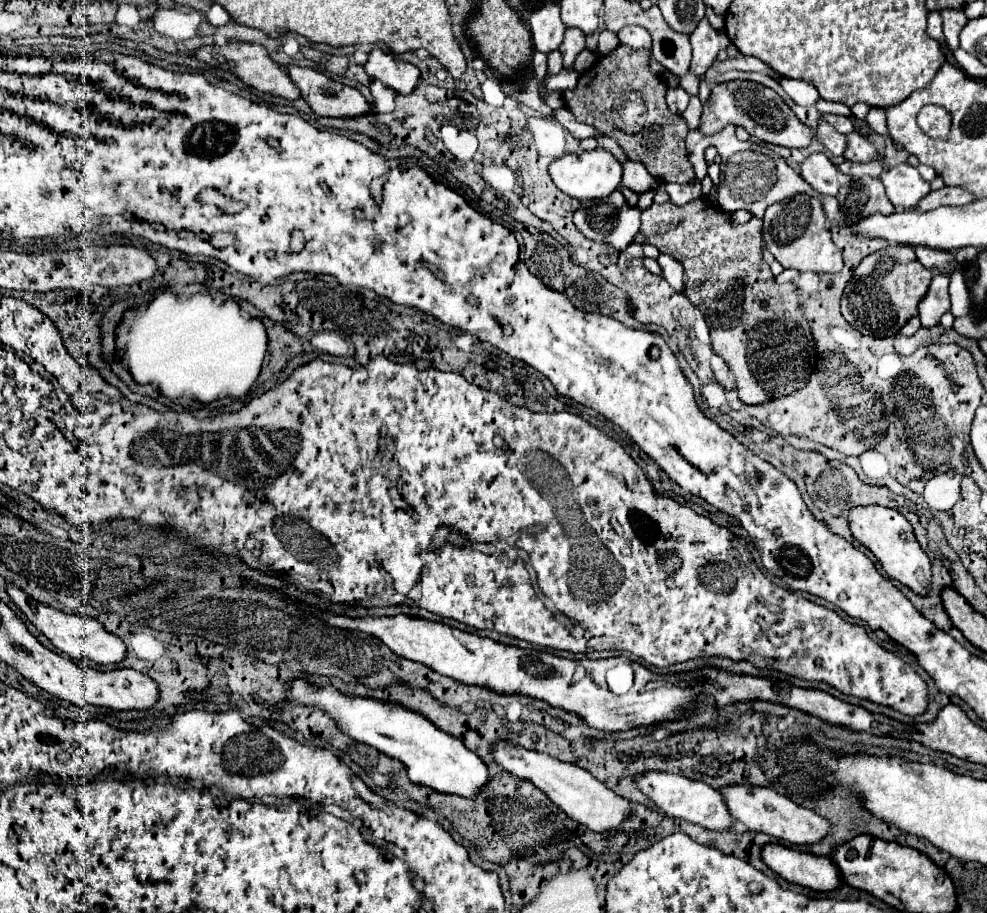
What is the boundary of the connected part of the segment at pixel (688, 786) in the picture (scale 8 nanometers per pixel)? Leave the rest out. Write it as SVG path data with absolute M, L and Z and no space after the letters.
M646 772L644 776L636 776L636 784L664 814L668 814L672 818L684 818L684 820L688 820L692 824L700 824L708 830L730 830L736 824L728 806L724 804L720 790L716 790L704 782L688 780L684 776L676 776L676 774L668 774L668 772Z

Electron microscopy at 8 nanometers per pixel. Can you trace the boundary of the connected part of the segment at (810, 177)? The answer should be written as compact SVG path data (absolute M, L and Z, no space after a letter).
M816 152L810 154L802 166L800 166L800 176L818 192L822 194L830 194L836 196L836 192L840 190L840 186L844 186L848 180L852 180L850 176L842 174L826 154Z

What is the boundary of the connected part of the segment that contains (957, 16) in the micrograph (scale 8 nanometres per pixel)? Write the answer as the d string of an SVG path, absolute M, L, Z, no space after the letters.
M940 10L942 18L944 18L944 38L950 50L956 50L960 46L958 34L962 30L962 26L968 22L964 10Z

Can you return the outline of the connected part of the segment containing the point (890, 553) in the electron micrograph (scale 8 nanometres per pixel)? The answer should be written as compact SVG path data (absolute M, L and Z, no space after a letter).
M860 506L850 510L848 520L850 520L852 536L878 558L878 562L882 564L884 572L890 578L900 580L918 596L926 596L930 592L930 586L932 586L930 558L920 548L910 522L898 510L884 508L884 506L864 506L864 508Z

